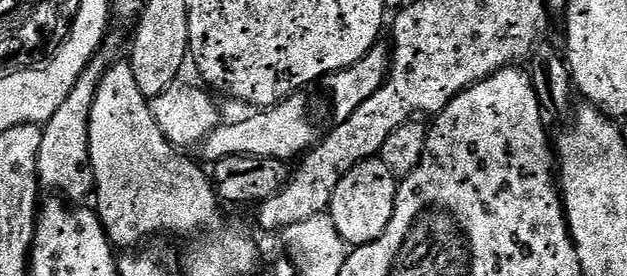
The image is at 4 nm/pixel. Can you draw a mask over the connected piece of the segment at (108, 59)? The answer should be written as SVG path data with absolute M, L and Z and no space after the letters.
M109 33L105 37L100 50L88 63L83 63L82 69L74 80L74 88L70 88L70 96L62 100L62 108L50 116L48 122L43 123L42 148L38 151L38 172L40 185L48 186L59 197L72 204L80 204L84 197L93 193L96 181L94 168L90 164L90 112L94 108L94 96L98 96L98 84L102 84L102 76L108 67L117 61L120 45L126 42L120 34Z

